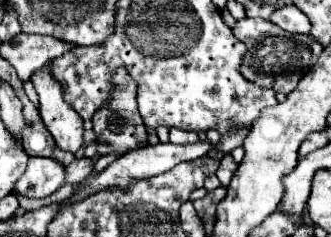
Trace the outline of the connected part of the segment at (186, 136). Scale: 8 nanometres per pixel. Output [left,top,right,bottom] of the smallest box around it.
[170,128,198,144]

